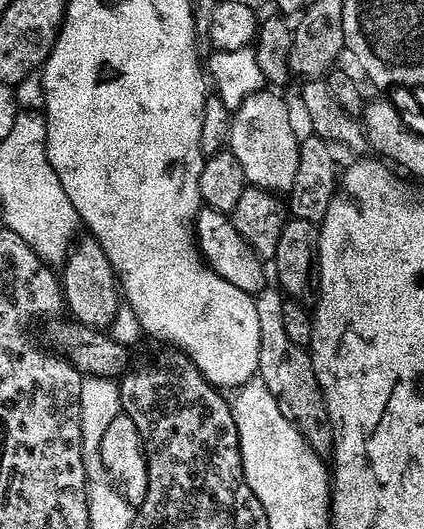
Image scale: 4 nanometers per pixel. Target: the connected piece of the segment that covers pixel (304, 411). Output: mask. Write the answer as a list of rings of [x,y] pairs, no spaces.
[[[267,286],[255,295],[256,316],[259,317],[260,360],[258,376],[266,383],[273,394],[277,407],[285,418],[293,422],[305,437],[306,443],[323,458],[329,457],[334,449],[334,429],[327,412],[319,381],[316,380],[315,366],[311,362],[309,351],[294,344],[285,334],[283,304],[285,297],[274,286]]]

